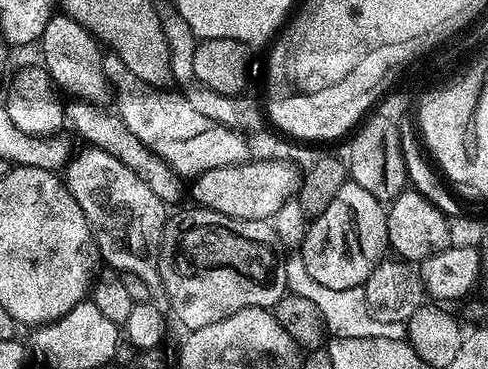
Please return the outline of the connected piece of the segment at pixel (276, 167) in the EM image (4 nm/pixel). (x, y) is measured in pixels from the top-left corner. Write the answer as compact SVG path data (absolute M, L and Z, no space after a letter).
M253 159L204 171L192 180L193 200L199 207L223 213L236 219L272 220L287 200L294 198L299 190L299 171L296 166L278 159Z

